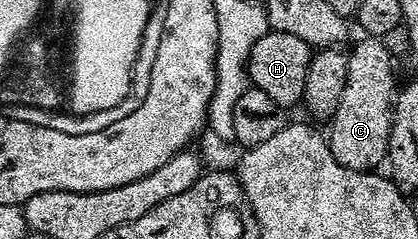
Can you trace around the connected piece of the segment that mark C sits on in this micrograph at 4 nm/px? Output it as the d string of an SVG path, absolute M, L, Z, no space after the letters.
M365 36L361 38L348 53L348 79L345 80L344 92L340 97L340 104L336 109L336 115L328 123L328 143L333 158L341 166L358 172L369 172L379 168L381 162L385 162L389 154L390 131L393 125L393 102L396 97L396 84L394 85L394 61L393 54L387 50L385 42L381 38Z

